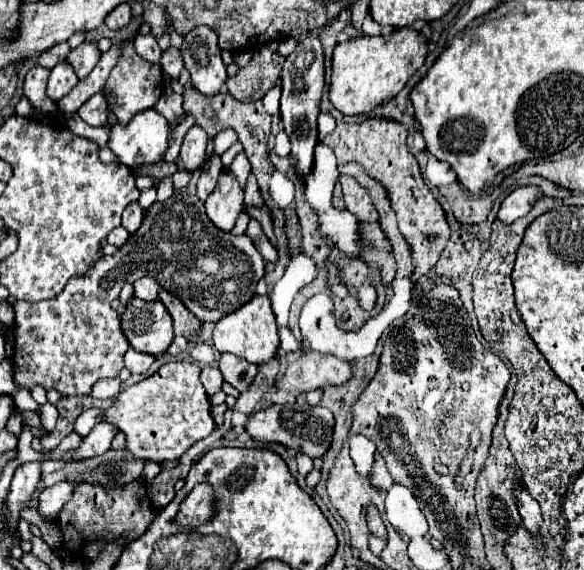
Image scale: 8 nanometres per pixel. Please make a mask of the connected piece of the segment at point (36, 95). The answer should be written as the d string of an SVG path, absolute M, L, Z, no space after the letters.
M35 65L33 69L29 69L29 73L25 75L23 93L31 101L31 105L41 113L57 113L57 107L51 105L51 101L47 101L47 95L45 95L47 77L49 77L49 69L43 69L41 65Z

